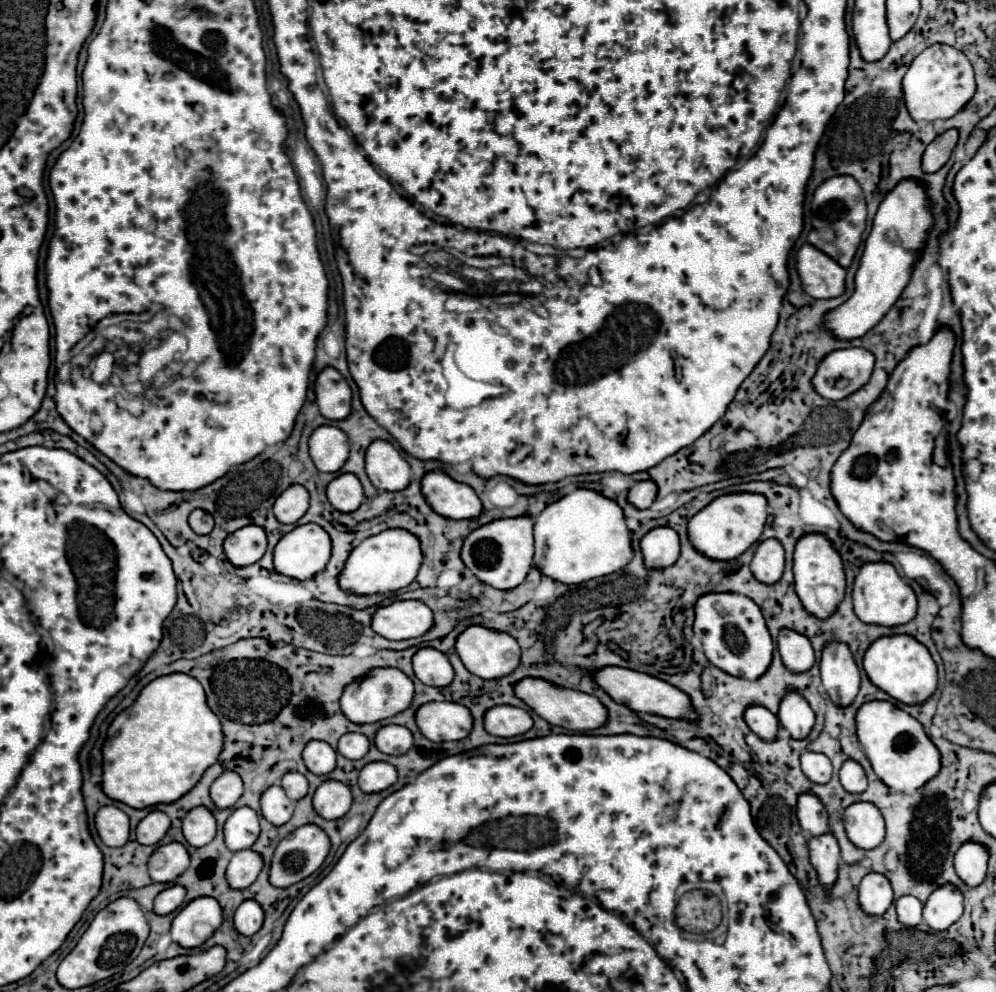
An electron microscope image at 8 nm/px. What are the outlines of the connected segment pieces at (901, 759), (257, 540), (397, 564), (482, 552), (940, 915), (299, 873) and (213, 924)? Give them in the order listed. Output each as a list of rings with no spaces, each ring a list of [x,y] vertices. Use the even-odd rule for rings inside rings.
[[[884,700],[866,702],[856,714],[856,726],[858,740],[864,746],[876,776],[888,788],[894,788],[898,792],[912,792],[936,778],[940,772],[940,752],[926,736],[922,724],[894,704]]]
[[[244,526],[224,540],[224,554],[236,568],[258,562],[266,552],[266,532],[260,526]]]
[[[384,530],[376,536],[366,538],[352,550],[348,560],[344,562],[342,572],[338,574],[338,586],[346,594],[354,596],[370,596],[370,594],[384,594],[406,588],[414,582],[418,568],[422,564],[420,542],[408,530]]]
[[[528,516],[502,518],[476,528],[464,540],[460,554],[466,568],[480,582],[498,590],[510,590],[522,584],[532,568],[532,556],[534,556],[534,538],[532,538],[532,520]]]
[[[944,884],[932,892],[924,904],[924,922],[932,930],[948,930],[962,916],[962,896],[952,884]]]
[[[314,824],[300,826],[288,838],[284,838],[270,866],[270,884],[276,888],[288,888],[320,868],[330,850],[330,840],[324,830]]]
[[[196,898],[174,918],[170,936],[182,948],[196,948],[220,928],[220,922],[220,904],[214,898]]]

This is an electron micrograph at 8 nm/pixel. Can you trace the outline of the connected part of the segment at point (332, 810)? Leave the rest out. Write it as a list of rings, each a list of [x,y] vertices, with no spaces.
[[[336,780],[324,782],[314,794],[314,808],[326,820],[342,818],[352,806],[352,792]]]

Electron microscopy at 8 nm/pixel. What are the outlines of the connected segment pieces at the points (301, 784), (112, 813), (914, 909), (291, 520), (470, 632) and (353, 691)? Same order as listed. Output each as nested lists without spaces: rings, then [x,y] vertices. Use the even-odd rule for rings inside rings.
[[[288,772],[282,776],[280,786],[284,788],[286,796],[290,800],[300,800],[308,794],[308,780],[300,772]]]
[[[116,806],[96,812],[96,830],[106,846],[124,846],[130,836],[130,818]]]
[[[902,896],[896,900],[898,922],[906,928],[914,928],[922,924],[922,902],[912,896]]]
[[[290,486],[282,492],[274,504],[274,516],[282,524],[296,524],[308,510],[310,494],[304,486]]]
[[[470,626],[462,632],[456,642],[456,652],[464,666],[484,680],[504,678],[520,664],[518,642],[506,632],[484,626]]]
[[[374,668],[370,670],[368,676],[354,680],[344,688],[344,694],[340,698],[340,708],[350,722],[372,724],[384,718],[392,718],[402,710],[406,710],[412,702],[412,696],[414,696],[414,684],[404,672],[396,668]]]

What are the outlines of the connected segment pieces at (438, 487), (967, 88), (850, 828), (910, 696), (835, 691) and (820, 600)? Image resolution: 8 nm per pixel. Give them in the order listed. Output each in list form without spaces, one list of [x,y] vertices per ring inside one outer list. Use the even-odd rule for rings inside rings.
[[[428,472],[422,480],[422,494],[432,510],[444,518],[478,518],[482,512],[482,502],[476,492],[470,486],[452,480],[444,472]]]
[[[932,44],[926,50],[922,50],[910,64],[908,72],[902,78],[902,92],[906,108],[916,122],[918,120],[934,122],[938,118],[952,118],[968,104],[968,100],[976,92],[972,64],[956,48],[948,44]]]
[[[858,802],[846,808],[844,828],[856,848],[872,850],[884,840],[884,818],[870,802]]]
[[[906,634],[878,638],[864,654],[864,672],[874,686],[878,686],[888,696],[908,706],[924,704],[936,692],[938,684],[936,664],[930,652],[916,638]]]
[[[832,642],[820,660],[822,684],[836,706],[850,706],[860,690],[860,672],[846,644]]]
[[[806,534],[796,544],[796,550],[794,550],[794,586],[796,586],[796,594],[798,594],[804,610],[808,610],[808,614],[812,614],[820,620],[830,618],[836,612],[838,604],[844,600],[846,580],[844,580],[842,558],[834,550],[832,542],[826,536]]]

